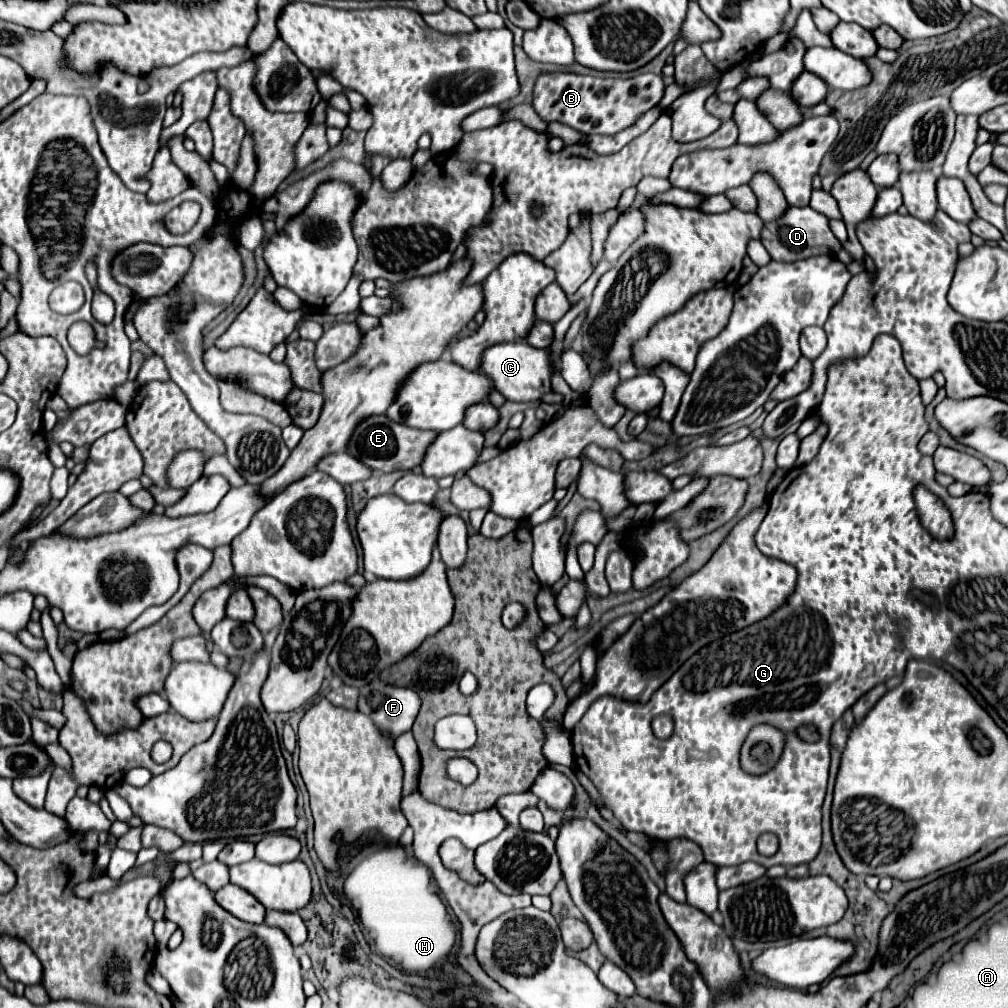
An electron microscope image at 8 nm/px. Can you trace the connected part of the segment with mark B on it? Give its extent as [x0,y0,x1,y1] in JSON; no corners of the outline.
[531,42,674,135]

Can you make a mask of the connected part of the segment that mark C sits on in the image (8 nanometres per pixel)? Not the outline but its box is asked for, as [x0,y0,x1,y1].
[479,341,551,401]

